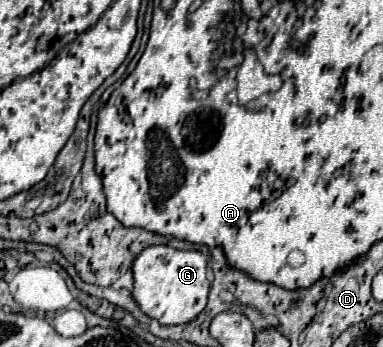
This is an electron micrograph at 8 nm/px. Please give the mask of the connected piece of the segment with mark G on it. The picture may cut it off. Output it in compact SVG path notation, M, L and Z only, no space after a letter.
M148 246L132 262L134 276L132 298L144 314L156 318L160 324L174 326L192 322L206 306L210 280L208 280L210 254L198 250L176 250L170 246Z

